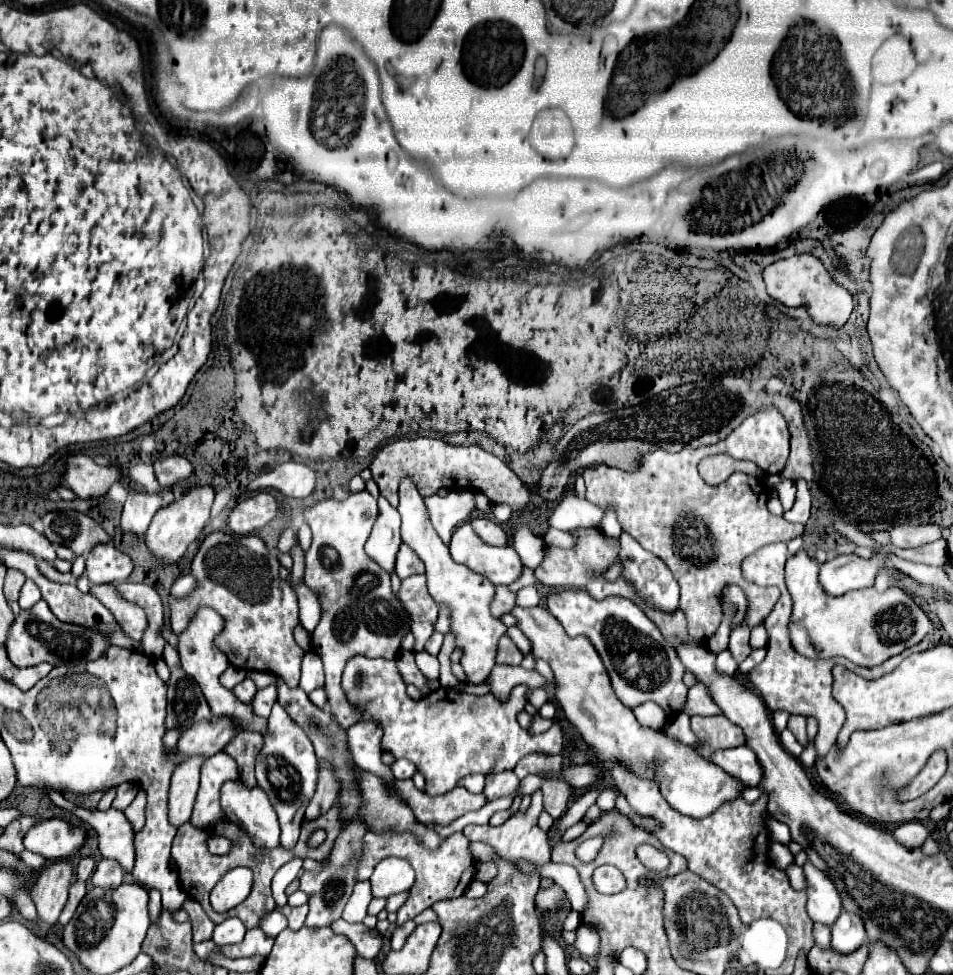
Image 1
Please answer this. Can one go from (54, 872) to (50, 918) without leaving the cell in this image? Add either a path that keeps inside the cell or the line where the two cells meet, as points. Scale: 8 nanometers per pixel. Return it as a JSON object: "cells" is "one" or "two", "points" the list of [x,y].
{"cells":"one","points":[[46,910]]}

